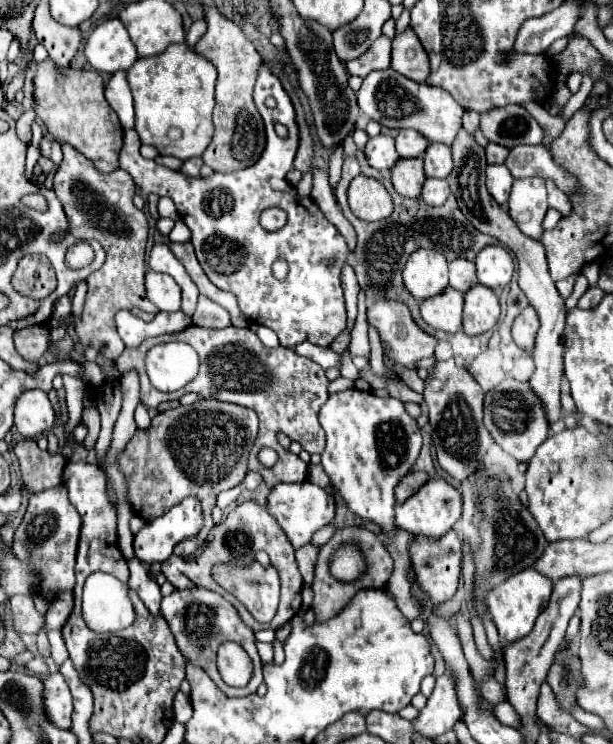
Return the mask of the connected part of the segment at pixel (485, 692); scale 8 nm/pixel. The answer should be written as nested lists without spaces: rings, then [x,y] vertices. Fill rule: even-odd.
[[[495,679],[483,681],[481,687],[479,687],[479,693],[481,693],[481,697],[483,697],[487,703],[491,703],[491,705],[497,705],[499,701],[505,699],[505,691],[503,691],[503,687],[501,687]]]

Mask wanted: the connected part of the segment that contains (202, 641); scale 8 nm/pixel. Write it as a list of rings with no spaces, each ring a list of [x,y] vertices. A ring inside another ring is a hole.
[[[191,587],[191,589],[183,589],[183,591],[173,591],[169,597],[163,597],[163,601],[161,601],[161,615],[167,619],[173,635],[175,635],[177,647],[185,655],[185,659],[191,661],[191,663],[195,663],[197,667],[201,667],[227,697],[245,697],[245,695],[253,695],[259,689],[259,685],[263,683],[263,675],[261,675],[263,663],[261,663],[261,659],[257,655],[257,647],[255,647],[257,639],[255,639],[255,633],[253,633],[253,629],[249,629],[241,621],[241,617],[235,611],[235,607],[229,601],[225,601],[219,593],[213,593],[213,591],[207,591],[207,589],[199,589],[199,587]],[[223,641],[241,643],[241,647],[253,659],[255,675],[251,679],[249,689],[229,687],[229,685],[223,683],[221,675],[217,673],[215,653],[217,653],[217,647]]]

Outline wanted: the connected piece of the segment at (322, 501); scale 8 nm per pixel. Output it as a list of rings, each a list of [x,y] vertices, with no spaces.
[[[309,481],[303,483],[279,483],[271,489],[269,499],[267,499],[267,509],[269,513],[277,519],[277,523],[283,527],[287,533],[289,541],[293,547],[301,547],[311,541],[311,535],[319,531],[321,527],[329,525],[335,517],[335,501],[333,497],[321,489],[319,485],[313,485]]]

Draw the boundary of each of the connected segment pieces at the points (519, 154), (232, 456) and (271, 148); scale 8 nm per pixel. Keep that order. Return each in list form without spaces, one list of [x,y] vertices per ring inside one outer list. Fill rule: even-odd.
[[[519,145],[513,147],[509,157],[505,159],[505,167],[513,177],[533,177],[539,175],[543,179],[553,179],[557,187],[565,193],[575,193],[579,189],[577,179],[571,179],[563,169],[559,169],[543,145]]]
[[[199,399],[193,405],[177,407],[153,417],[147,431],[135,431],[125,451],[119,455],[119,465],[129,485],[129,499],[139,517],[153,521],[179,505],[185,495],[193,495],[203,507],[203,529],[191,539],[175,545],[175,555],[193,555],[215,525],[211,509],[221,491],[241,485],[247,475],[247,459],[257,439],[257,413],[217,399]]]
[[[265,65],[259,69],[253,97],[265,121],[267,135],[263,155],[255,165],[231,173],[213,173],[207,179],[185,177],[179,171],[159,167],[155,160],[145,159],[140,153],[138,134],[135,129],[127,129],[119,154],[119,167],[133,177],[135,185],[145,195],[157,193],[173,199],[179,217],[191,231],[191,243],[205,275],[213,285],[223,291],[231,291],[239,299],[241,311],[249,321],[273,329],[283,347],[295,347],[303,341],[319,347],[331,347],[335,337],[347,327],[339,273],[349,249],[319,207],[313,203],[311,215],[297,201],[295,187],[285,179],[285,173],[293,169],[293,157],[299,143],[297,123],[285,89]],[[267,97],[277,101],[275,109],[265,107]],[[275,121],[287,127],[285,139],[275,133]],[[269,207],[279,207],[287,213],[287,225],[275,233],[269,233],[259,225],[261,211]],[[277,257],[283,257],[289,263],[285,281],[275,279],[271,273],[271,265]]]

